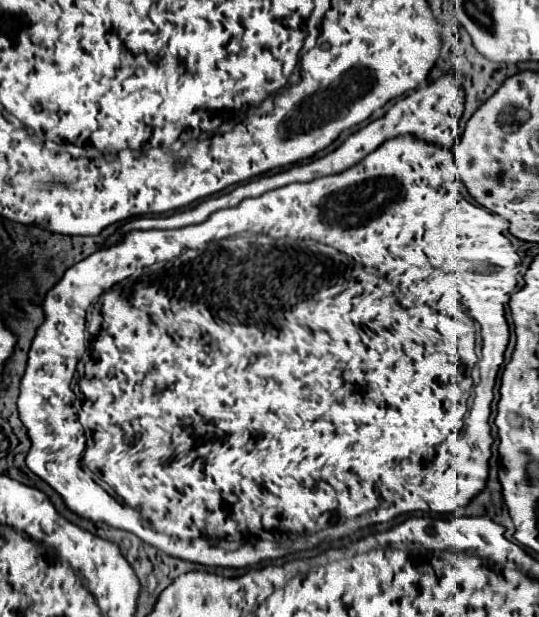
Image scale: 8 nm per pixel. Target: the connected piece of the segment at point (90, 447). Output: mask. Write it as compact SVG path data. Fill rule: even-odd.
M403 135L403 137L399 137L399 139L389 139L389 141L387 141L387 143L383 143L383 145L381 145L381 147L377 147L377 149L375 149L375 151L373 151L373 153L371 153L371 155L367 155L367 157L365 157L365 159L363 159L363 161L361 161L361 163L357 163L357 165L355 165L355 167L351 167L351 169L347 169L347 171L343 171L343 173L337 173L337 175L329 175L329 177L319 177L319 179L315 179L315 181L309 181L309 183L291 183L291 185L285 185L285 187L283 187L283 189L273 189L273 191L269 191L269 193L265 193L265 195L261 195L261 197L255 197L255 199L243 199L243 201L241 201L241 203L239 203L239 205L237 205L237 207L231 207L231 209L223 209L223 211L217 211L217 213L213 213L213 215L211 215L211 217L209 217L209 219L207 219L207 221L205 221L205 223L199 223L199 225L187 225L187 227L181 227L181 229L167 229L167 231L159 231L159 229L149 229L149 231L129 231L129 233L125 233L125 235L123 235L123 237L121 237L121 239L119 239L119 241L117 241L117 243L115 243L115 245L111 245L111 247L105 247L105 249L99 249L99 251L95 251L95 253L93 253L93 255L89 255L89 257L87 257L87 259L83 259L83 261L79 261L79 263L75 263L75 265L73 265L73 267L71 267L71 269L69 269L69 271L67 271L67 273L65 273L65 275L63 275L63 279L61 279L61 281L59 281L59 283L57 283L57 285L55 285L55 287L53 287L53 289L51 289L51 291L49 291L49 293L47 293L47 295L45 295L45 301L43 301L43 311L45 311L45 323L43 323L43 325L41 325L41 327L39 327L39 329L37 329L37 335L35 335L35 339L33 339L33 345L31 345L31 351L29 351L29 355L31 355L31 357L29 357L29 361L27 361L27 369L25 369L25 375L23 375L23 379L21 379L21 395L19 395L19 401L17 401L17 405L19 405L19 417L21 417L21 419L23 419L23 425L25 425L25 427L27 427L27 433L29 433L29 439L31 439L31 449L29 449L29 453L27 453L27 459L25 459L25 463L27 463L27 465L29 465L29 469L31 469L31 471L33 471L33 473L35 473L35 475L39 475L39 477L41 477L41 479L43 479L43 481L47 481L47 483L49 483L49 485L51 485L51 487L53 487L53 489L55 489L55 491L57 491L57 493L59 493L59 495L61 495L61 497L63 497L63 501L65 501L65 505L67 505L67 507L69 507L69 509L71 509L71 511L75 511L75 513L77 513L77 515L81 515L81 517L85 517L85 519L91 519L91 521L103 521L103 523L107 523L107 525L111 525L111 527L117 527L117 529L123 529L123 531L129 531L129 533L135 533L135 535L137 535L137 537L139 537L139 539L143 539L143 541L145 541L145 543L149 543L149 545L153 545L153 547L157 547L157 549L161 549L161 551L163 551L163 553L167 553L167 555L173 555L173 557L179 557L179 559L187 559L187 561L193 561L193 563L201 563L201 565L217 565L217 567L249 567L249 565L255 565L255 563L259 563L259 561L261 561L261 559L275 559L275 557L281 557L281 555L287 555L287 553L291 553L291 551L297 551L297 549L309 549L309 547L316 547L316 546L318 546L318 545L320 545L320 544L321 544L321 543L331 543L331 542L333 542L333 541L335 541L335 540L339 540L339 539L342 539L342 538L344 538L344 537L347 537L347 536L349 536L349 535L350 535L350 534L352 534L352 533L354 533L354 532L355 532L355 519L356 519L356 521L357 521L357 522L358 522L358 523L359 523L359 524L360 524L360 527L361 527L361 528L365 528L365 527L370 527L370 526L373 526L373 525L375 525L375 524L377 524L377 523L383 523L383 522L388 522L388 521L390 521L390 520L391 520L391 519L393 519L393 517L395 517L395 515L401 515L401 513L411 513L411 511L425 511L425 513L429 513L429 511L435 511L435 513L453 513L453 511L455 511L455 509L457 509L457 507L459 507L459 505L467 505L467 503L469 503L469 499L471 499L471 497L475 497L475 495L477 495L477 493L479 493L479 491L481 491L481 489L483 489L483 487L485 487L485 481L487 481L487 471L489 471L489 463L487 463L487 461L489 461L489 457L491 457L491 443L493 443L493 437L491 437L491 427L489 427L489 415L491 415L491 401L493 401L493 385L495 385L495 377L497 377L497 371L499 371L499 367L501 367L501 363L503 363L503 353L505 353L505 347L507 347L507 341L509 341L509 325L507 325L507 321L505 321L505 303L507 303L507 301L509 301L509 297L511 297L511 293L513 293L513 289L515 289L515 285L517 285L517 277L519 277L519 275L523 275L523 267L521 267L521 259L519 259L519 255L517 255L517 253L515 253L515 249L513 249L513 245L511 245L511 241L509 241L509 239L507 239L507 235L505 235L505 233L507 233L507 225L509 225L509 223L507 223L507 221L505 221L505 219L501 219L501 217L499 217L499 215L493 215L493 213L489 213L489 211L485 211L485 209L483 209L483 207L477 207L477 205L473 205L473 203L469 203L469 201L467 201L467 199L465 199L465 195L463 195L463 191L461 191L461 179L459 179L459 173L457 173L457 167L455 167L455 161L453 161L453 151L451 151L451 149L449 149L449 147L431 147L431 145L429 145L429 143L419 143L419 139L411 139L411 135ZM359 185L363 185L363 193L359 193L359 195L361 195L361 197L359 197L359 195L357 195L357 197L353 197L353 195L355 195L355 193L353 193L353 191L351 191L351 189L353 189L353 187L359 187ZM89 305L91 305L91 315L87 315L87 313L85 313L85 309L87 309L87 307L89 307ZM85 315L87 315L87 325L89 325L89 333L87 333L87 347L85 347ZM75 363L77 363L77 377L75 377L75 383L73 383L73 391L75 391L75 393L73 393L73 391L71 391L71 379L73 379L73 375L75 375ZM83 429L85 429L85 435L87 435L87 455L85 455L85 463L87 463L87 467L89 467L89 469L91 469L91 471L93 471L93 473L97 473L97 475L99 475L99 477L101 477L101 479L103 479L103 481L107 481L107 483L109 483L109 485L111 485L111 487L113 487L113 489L115 489L115 491L117 491L117 493L119 493L119 495L121 495L121 497L123 497L123 501L125 501L125 503L127 503L127 505L129 505L129 507L125 507L125 505L121 505L121 503L119 503L119 501L117 501L117 499L115 499L115 497L113 497L113 495L107 495L107 491L103 491L103 487L101 487L101 485L99 485L99 483L95 483L95 479L93 479L93 475L89 475L89 473L87 473L87 471L83 471L83 465L81 465L81 459L83 459L83 453L84 453L84 451L85 451L85 435L83 435ZM423 469L431 469L431 471L439 471L439 475L419 475L419 471L423 471ZM221 539L231 539L231 541L239 541L239 547L235 547L235 551L225 551L225 549L221 549L221 547L215 547L215 545L213 545L213 543L219 543L219 541L221 541Z

